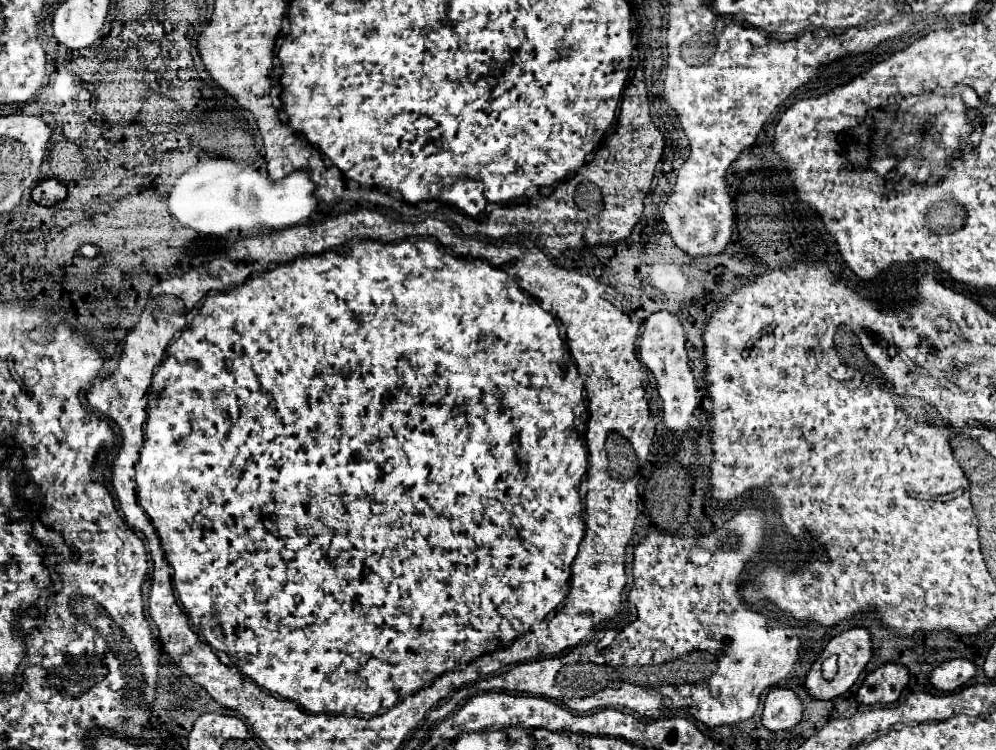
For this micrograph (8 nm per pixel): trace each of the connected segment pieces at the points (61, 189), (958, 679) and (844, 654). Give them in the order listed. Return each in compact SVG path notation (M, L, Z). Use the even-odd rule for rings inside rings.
M46 179L46 181L40 181L34 189L32 189L32 199L40 205L46 205L46 207L52 207L60 201L64 201L68 195L66 187L58 181L58 179Z
M956 657L956 659L944 661L944 663L940 663L936 667L932 671L932 675L930 675L930 683L940 691L948 691L950 693L950 691L960 689L974 673L976 673L974 661Z
M852 627L840 635L836 635L834 639L830 639L830 643L826 645L826 649L820 653L820 657L816 659L816 663L812 665L810 673L806 675L806 687L808 687L808 693L814 695L816 699L832 699L832 697L838 697L842 695L844 691L848 691L854 681L858 679L858 675L864 671L866 663L872 659L872 639L870 639L870 631L866 627ZM830 655L838 655L838 671L834 675L834 679L826 681L822 677L822 663L826 657Z

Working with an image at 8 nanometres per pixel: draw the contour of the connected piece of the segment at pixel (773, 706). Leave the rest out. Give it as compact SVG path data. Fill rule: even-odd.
M772 689L764 701L762 725L770 731L792 729L800 723L804 703L792 689Z

